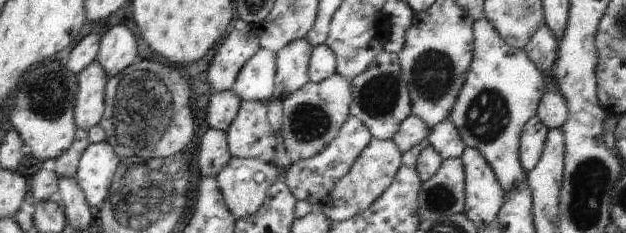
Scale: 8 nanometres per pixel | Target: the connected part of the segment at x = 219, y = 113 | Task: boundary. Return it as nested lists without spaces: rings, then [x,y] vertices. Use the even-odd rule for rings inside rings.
[[[221,91],[212,94],[207,110],[208,124],[212,129],[228,131],[238,115],[241,99],[233,91]]]

